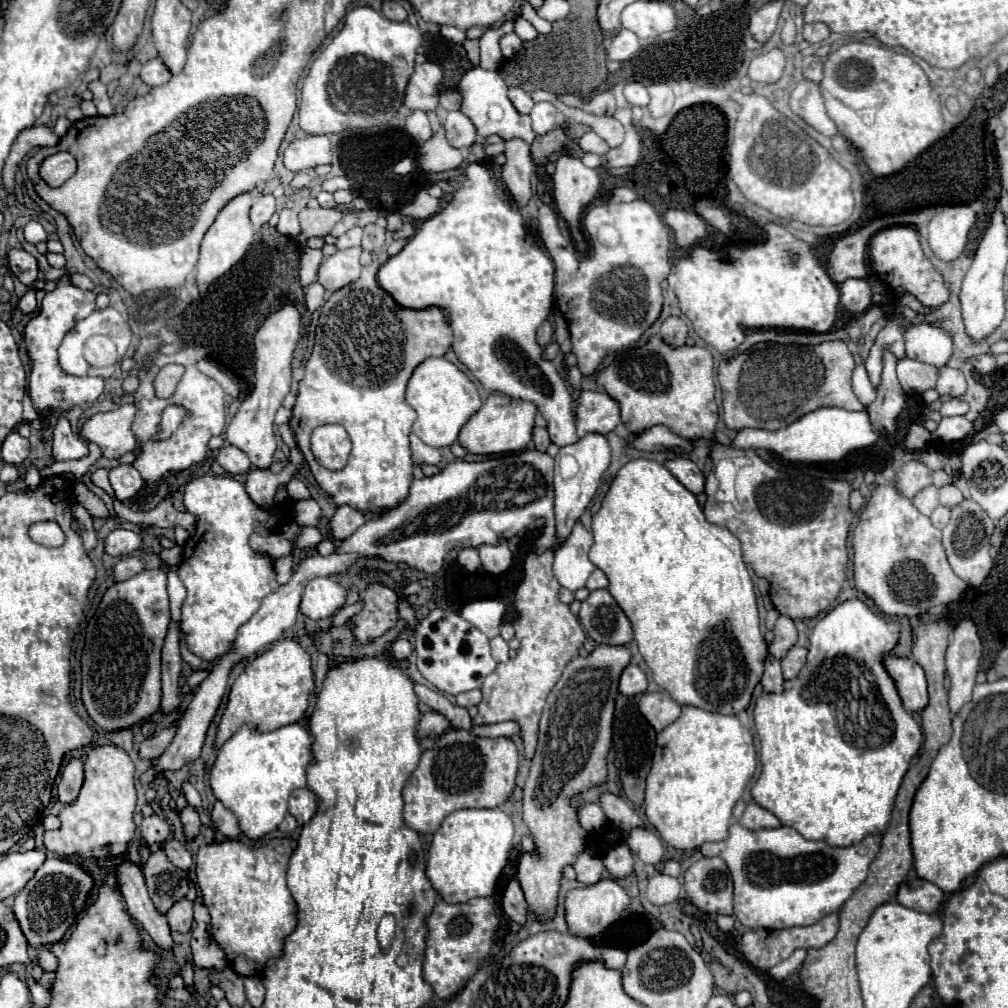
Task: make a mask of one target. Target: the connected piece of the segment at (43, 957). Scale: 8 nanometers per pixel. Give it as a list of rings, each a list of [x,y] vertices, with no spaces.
[[[40,948],[38,950],[38,960],[40,960],[40,966],[48,972],[48,970],[56,970],[58,968],[58,958],[50,952],[50,950],[46,950],[46,948]]]

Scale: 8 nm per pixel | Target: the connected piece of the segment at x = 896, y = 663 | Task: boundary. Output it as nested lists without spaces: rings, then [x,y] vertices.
[[[888,654],[888,656],[884,656],[884,668],[896,684],[902,706],[908,712],[922,710],[928,700],[926,676],[924,676],[922,666],[918,662],[914,662],[912,658],[900,658],[900,656]]]

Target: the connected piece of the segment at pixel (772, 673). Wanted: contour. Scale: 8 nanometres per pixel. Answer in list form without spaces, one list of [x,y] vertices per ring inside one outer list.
[[[768,656],[760,684],[764,692],[782,692],[782,684],[784,684],[782,668],[780,668],[780,660],[774,660],[774,656]]]

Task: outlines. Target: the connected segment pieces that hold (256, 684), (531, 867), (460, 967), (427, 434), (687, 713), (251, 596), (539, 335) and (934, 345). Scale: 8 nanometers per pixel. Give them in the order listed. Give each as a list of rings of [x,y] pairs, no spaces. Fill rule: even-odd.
[[[290,638],[274,642],[272,648],[250,660],[244,672],[234,680],[228,694],[228,704],[218,724],[214,746],[222,746],[232,734],[240,730],[240,726],[250,726],[258,732],[270,732],[274,728],[300,722],[308,710],[312,690],[314,672],[310,666],[310,656],[298,642]]]
[[[596,646],[592,654],[586,658],[578,656],[566,666],[544,706],[538,748],[522,796],[524,822],[532,830],[538,854],[522,854],[518,864],[518,880],[526,902],[542,920],[554,916],[562,868],[574,864],[578,854],[586,848],[588,832],[580,828],[572,800],[590,786],[606,782],[614,700],[618,696],[620,674],[628,662],[630,650],[626,646]]]
[[[442,898],[436,900],[432,914],[426,918],[428,938],[422,974],[438,998],[448,1000],[462,992],[470,976],[478,970],[478,962],[488,956],[498,924],[500,920],[490,898],[474,898],[464,904],[448,904]]]
[[[444,356],[426,358],[422,364],[416,366],[406,386],[406,402],[418,414],[412,432],[422,442],[434,448],[450,446],[452,442],[456,442],[460,428],[482,406],[476,384],[466,376],[466,372],[462,372],[454,362],[446,360]]]
[[[684,706],[680,718],[656,738],[656,758],[646,778],[646,820],[666,844],[686,852],[704,842],[726,840],[732,808],[742,798],[754,770],[752,734],[740,726],[736,716]]]
[[[230,474],[222,476],[196,476],[186,484],[184,490],[184,506],[190,514],[196,518],[196,530],[194,534],[186,540],[184,552],[182,552],[182,562],[178,564],[178,576],[186,586],[186,600],[182,604],[182,620],[180,628],[184,632],[186,648],[200,656],[206,662],[214,662],[222,658],[234,644],[234,638],[238,634],[238,628],[246,624],[252,614],[260,608],[260,602],[264,596],[270,592],[278,590],[276,582],[276,572],[272,558],[264,552],[256,552],[250,548],[250,536],[254,534],[256,526],[264,526],[266,530],[280,530],[284,524],[294,522],[292,518],[292,500],[286,504],[274,504],[270,508],[260,508],[256,506],[250,496],[246,494],[246,482],[242,478],[234,478]]]
[[[544,322],[544,324],[538,328],[538,332],[536,332],[536,342],[538,342],[540,346],[546,346],[546,344],[550,342],[552,334],[554,334],[554,326],[552,326],[550,322]]]
[[[928,322],[910,324],[904,328],[904,340],[908,358],[922,360],[938,368],[948,364],[954,350],[952,336],[944,332],[938,324],[928,324]]]

